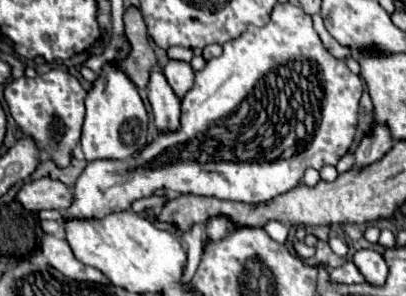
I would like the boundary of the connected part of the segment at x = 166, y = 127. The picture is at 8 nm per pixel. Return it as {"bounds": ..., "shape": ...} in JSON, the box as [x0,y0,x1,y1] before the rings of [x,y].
{"bounds":[146,71,181,133],"shape":[[[162,71],[151,72],[146,91],[151,109],[153,109],[157,131],[159,133],[177,131],[181,127],[179,125],[181,107],[179,107],[179,99],[175,97]]]}

